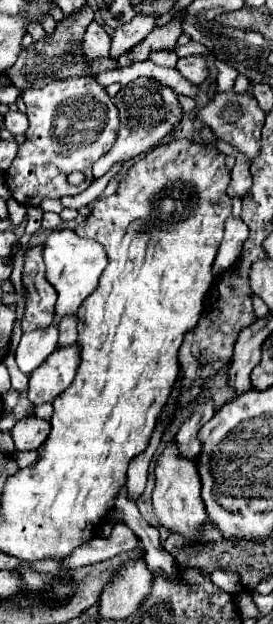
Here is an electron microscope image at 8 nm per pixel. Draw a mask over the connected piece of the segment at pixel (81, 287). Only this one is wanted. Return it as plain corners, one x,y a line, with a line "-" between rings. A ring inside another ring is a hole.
71,229
53,231
45,243
43,243
43,259
47,265
47,281
55,287
59,299
57,299
57,315
73,315
77,313
79,305
95,291
97,281
107,267
107,255
105,249
97,241
89,241
79,237
-
77,267
79,267
79,279
77,279

